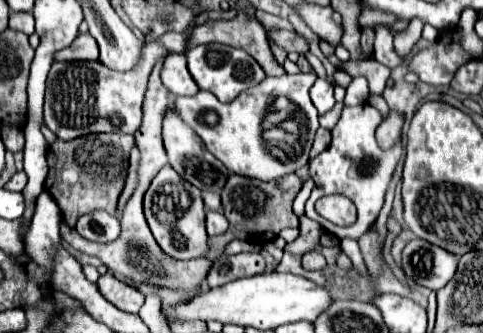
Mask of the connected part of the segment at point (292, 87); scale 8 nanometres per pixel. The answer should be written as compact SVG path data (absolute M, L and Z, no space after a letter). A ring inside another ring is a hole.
M297 73L297 75L281 75L281 77L265 77L259 85L243 91L235 101L231 103L221 103L213 93L209 91L199 91L193 97L177 97L173 103L173 109L177 109L179 117L191 125L191 129L203 139L203 143L207 145L207 149L223 163L227 165L227 169L235 175L243 175L243 177L251 177L251 179L261 179L261 181L271 181L271 179L279 179L287 173L294 173L303 165L309 163L309 151L313 145L313 133L319 129L319 121L317 121L317 109L309 99L309 89L315 83L317 75L315 73ZM284 95L292 103L295 103L305 115L307 115L307 145L303 145L303 153L295 160L281 163L279 159L271 157L265 147L263 147L263 117L269 109L269 105ZM213 111L217 115L217 123L207 125L207 123L199 123L199 115Z

